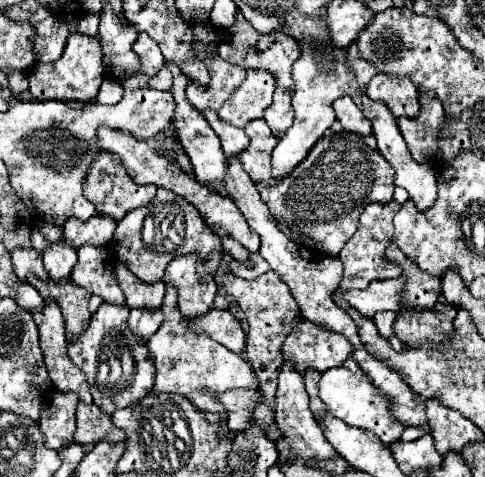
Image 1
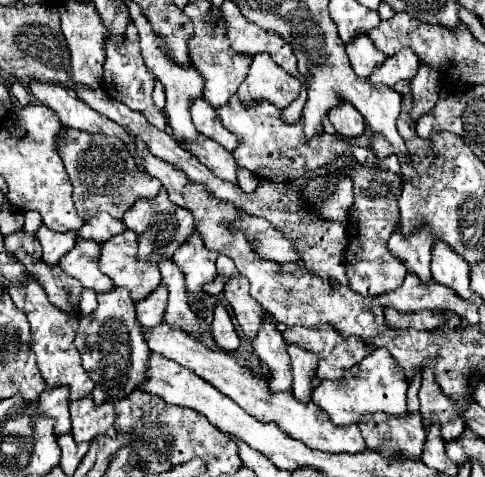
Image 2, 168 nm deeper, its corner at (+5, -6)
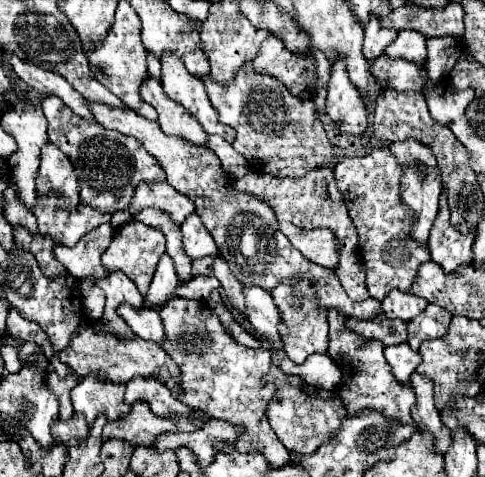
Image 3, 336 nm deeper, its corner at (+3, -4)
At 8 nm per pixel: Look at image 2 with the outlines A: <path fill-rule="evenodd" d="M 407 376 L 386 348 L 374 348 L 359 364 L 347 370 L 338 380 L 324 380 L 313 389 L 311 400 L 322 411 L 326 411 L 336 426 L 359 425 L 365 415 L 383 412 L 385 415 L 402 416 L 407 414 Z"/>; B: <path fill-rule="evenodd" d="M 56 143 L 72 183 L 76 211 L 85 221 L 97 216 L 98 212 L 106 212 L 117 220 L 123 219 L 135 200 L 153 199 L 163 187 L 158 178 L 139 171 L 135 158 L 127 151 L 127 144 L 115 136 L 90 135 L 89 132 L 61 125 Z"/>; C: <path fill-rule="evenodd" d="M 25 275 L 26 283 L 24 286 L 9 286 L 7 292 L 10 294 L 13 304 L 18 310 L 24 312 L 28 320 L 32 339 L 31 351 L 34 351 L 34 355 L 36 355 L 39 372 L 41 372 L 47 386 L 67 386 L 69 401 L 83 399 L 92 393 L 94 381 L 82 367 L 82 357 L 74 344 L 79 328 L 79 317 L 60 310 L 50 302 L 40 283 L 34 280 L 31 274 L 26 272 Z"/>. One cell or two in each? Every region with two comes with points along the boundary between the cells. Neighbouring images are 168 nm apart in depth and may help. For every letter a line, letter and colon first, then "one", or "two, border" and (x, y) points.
A: one
B: one
C: one

